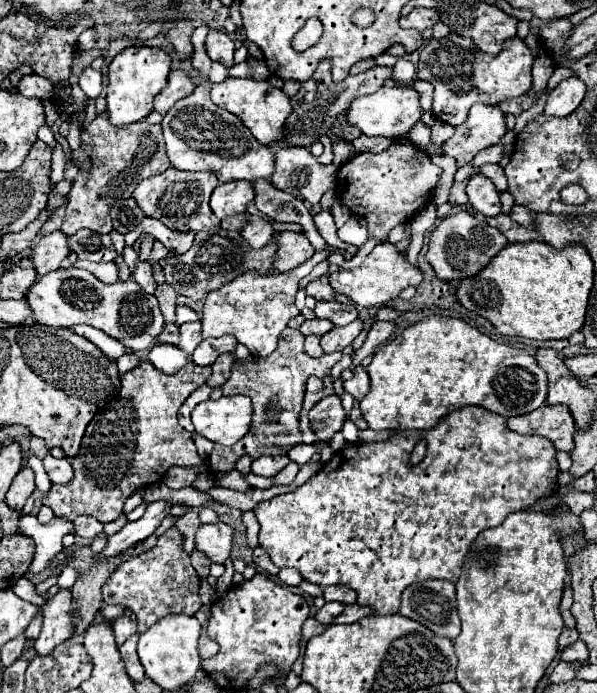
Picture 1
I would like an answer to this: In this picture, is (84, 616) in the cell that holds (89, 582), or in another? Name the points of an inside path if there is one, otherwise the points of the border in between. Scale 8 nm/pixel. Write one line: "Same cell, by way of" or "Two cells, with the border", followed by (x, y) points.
Same cell, by way of (88, 599)

